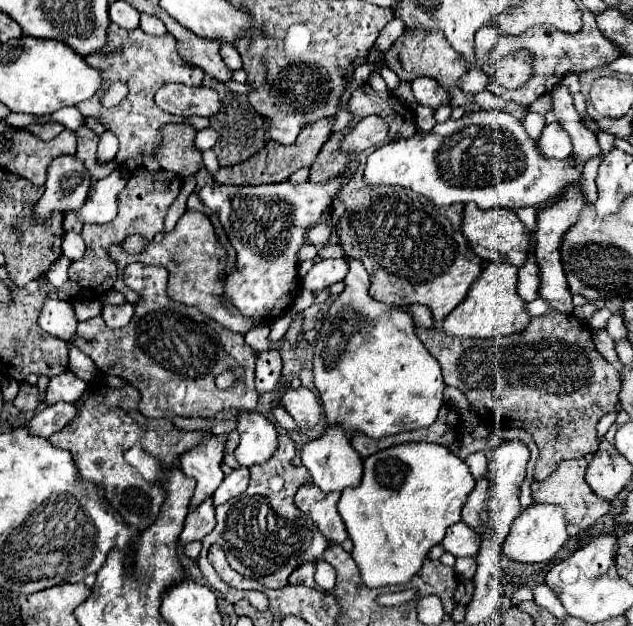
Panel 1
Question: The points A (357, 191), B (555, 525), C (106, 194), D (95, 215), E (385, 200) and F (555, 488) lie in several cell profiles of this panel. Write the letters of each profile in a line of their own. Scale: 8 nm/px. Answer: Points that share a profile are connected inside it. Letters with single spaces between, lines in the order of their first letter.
A E
B
C D
F

